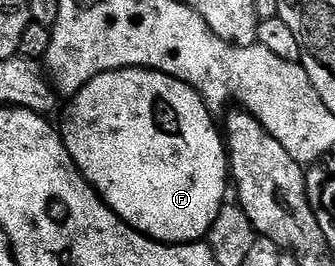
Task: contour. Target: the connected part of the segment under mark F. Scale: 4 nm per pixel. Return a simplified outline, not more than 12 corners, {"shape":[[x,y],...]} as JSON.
{"shape":[[153,69],[67,102],[70,159],[132,229],[200,243],[226,204],[213,110]]}

